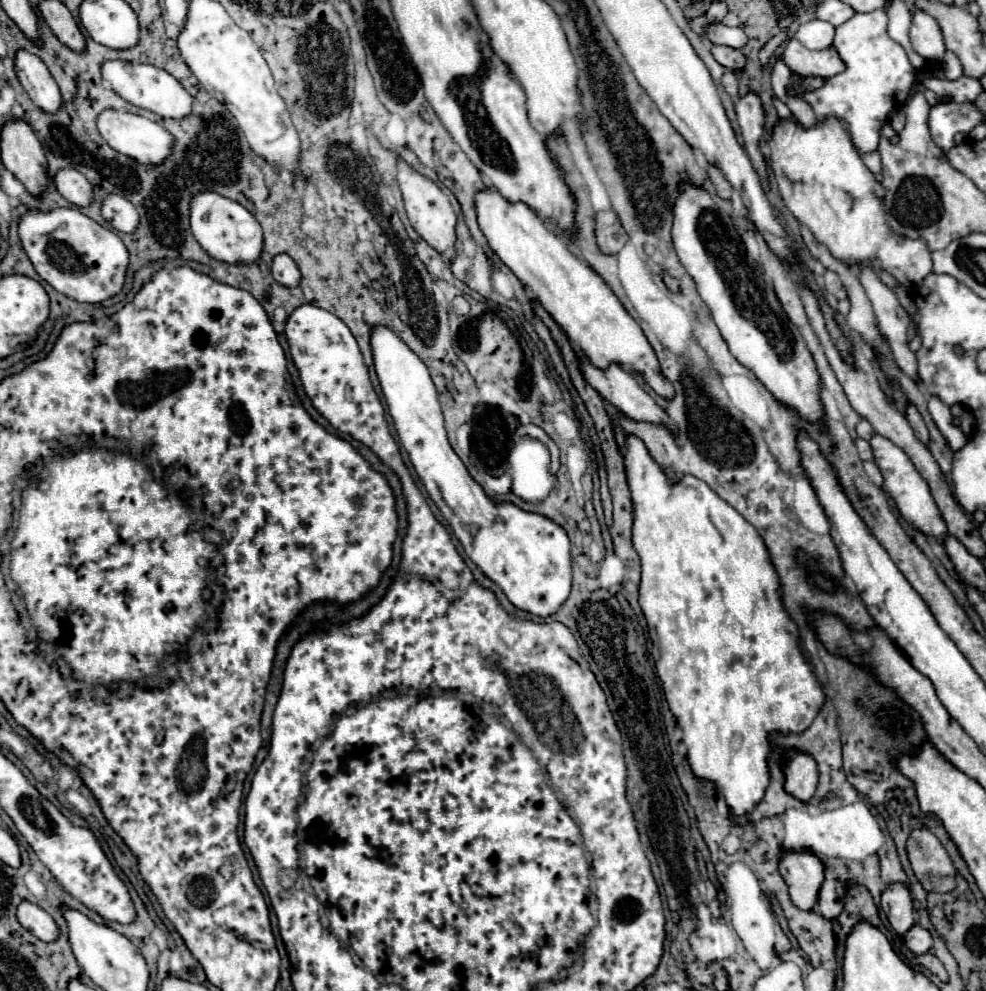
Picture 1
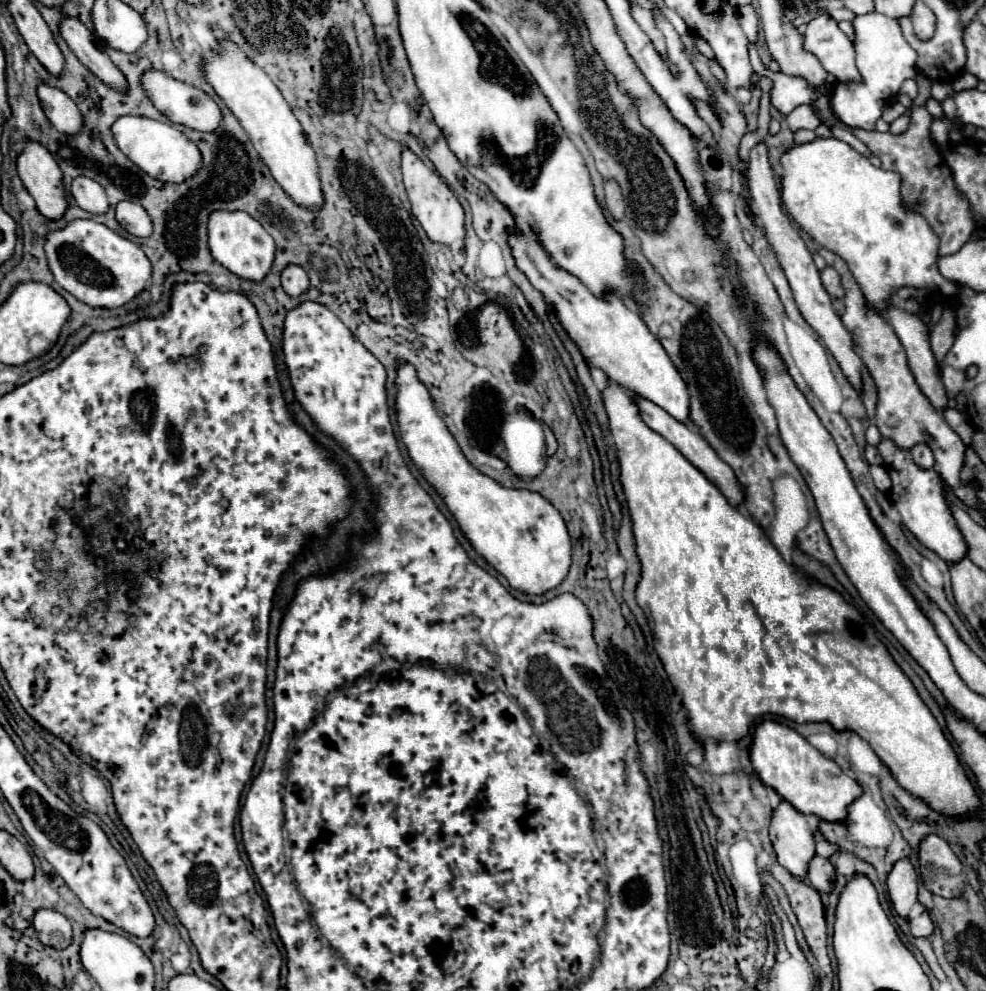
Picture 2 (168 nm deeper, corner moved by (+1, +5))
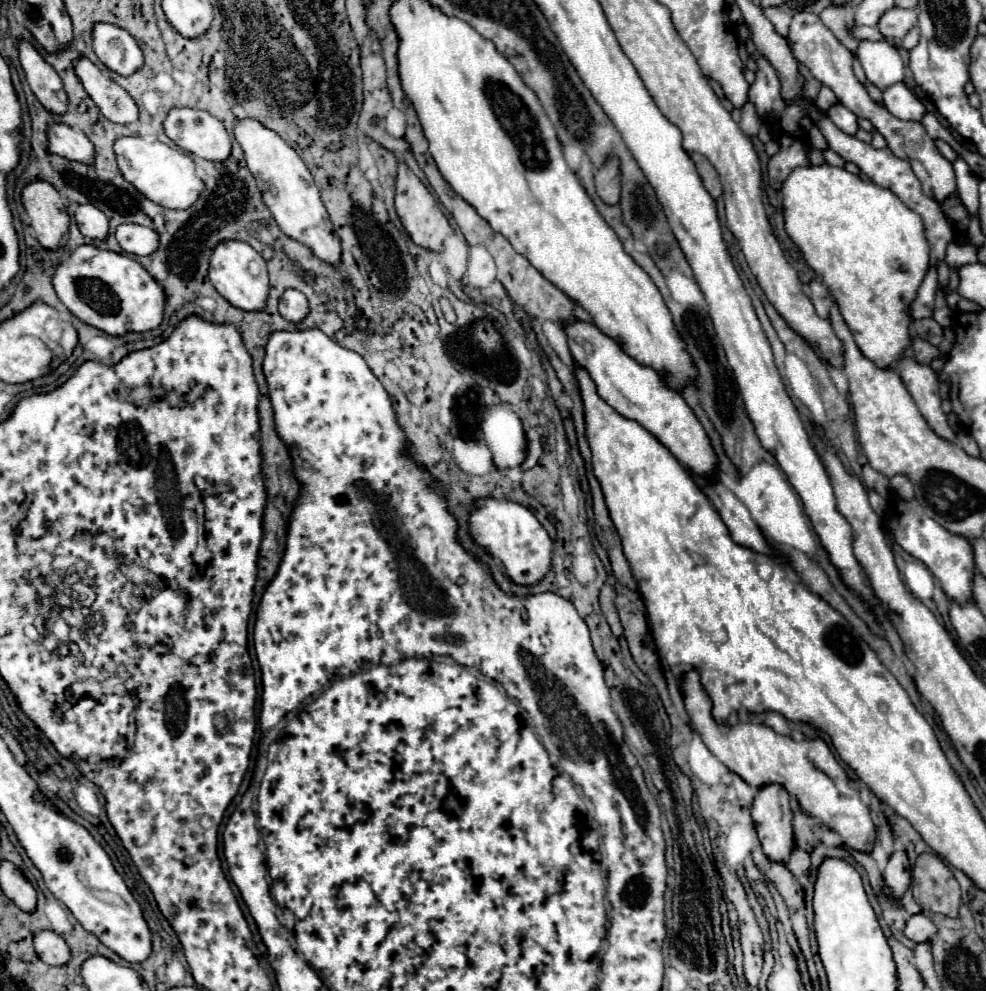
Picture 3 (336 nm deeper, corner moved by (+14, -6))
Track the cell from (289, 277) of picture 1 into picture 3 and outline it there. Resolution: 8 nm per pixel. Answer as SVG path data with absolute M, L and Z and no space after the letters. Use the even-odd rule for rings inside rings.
M288 288L284 290L280 302L278 302L280 314L290 322L300 322L308 314L308 300L300 290Z

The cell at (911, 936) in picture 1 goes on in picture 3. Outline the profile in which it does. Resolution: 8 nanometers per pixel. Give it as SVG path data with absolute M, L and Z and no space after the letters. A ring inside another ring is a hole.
M914 914L912 918L908 918L906 922L906 930L904 930L904 936L910 938L912 942L920 944L920 942L926 942L930 940L930 936L936 932L936 926L932 924L932 920L924 914Z

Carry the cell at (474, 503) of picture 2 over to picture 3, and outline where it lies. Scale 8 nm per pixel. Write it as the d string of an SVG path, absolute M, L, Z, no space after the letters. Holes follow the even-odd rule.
M482 498L470 510L468 530L480 548L504 564L506 576L520 586L534 586L552 568L552 540L536 516L522 504L512 500Z

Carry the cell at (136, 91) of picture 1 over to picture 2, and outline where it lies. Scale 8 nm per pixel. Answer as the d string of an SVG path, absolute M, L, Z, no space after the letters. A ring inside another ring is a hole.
M147 71L147 73L143 73L141 83L143 83L143 89L145 89L147 97L153 101L153 105L171 123L179 123L179 125L191 127L195 131L205 131L205 133L211 133L211 131L215 131L221 125L223 115L221 115L219 105L207 93L203 93L201 89L195 89L195 87L183 83L183 81L171 79L163 71Z

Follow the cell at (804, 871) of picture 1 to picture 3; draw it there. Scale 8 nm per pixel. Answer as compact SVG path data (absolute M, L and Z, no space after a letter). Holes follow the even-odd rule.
M770 784L758 790L752 804L752 820L764 854L780 864L790 860L796 846L792 818L794 812L790 808L790 796L782 786Z

